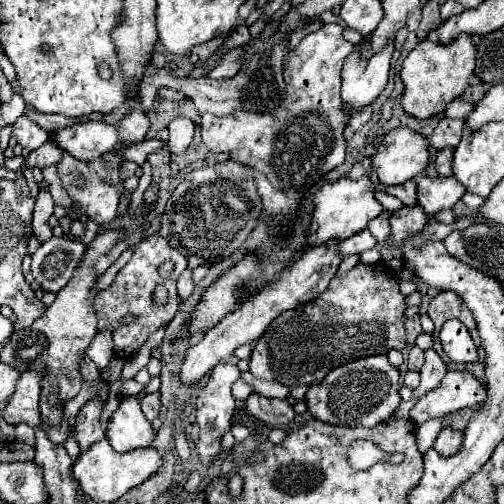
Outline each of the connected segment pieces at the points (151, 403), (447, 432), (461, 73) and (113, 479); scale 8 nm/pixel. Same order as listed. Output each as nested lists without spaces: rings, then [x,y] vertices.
[[[158,393],[146,395],[146,397],[140,401],[140,407],[142,407],[142,413],[148,417],[148,421],[152,423],[152,421],[158,417],[158,411],[160,411],[160,395],[158,395]]]
[[[446,427],[446,429],[442,429],[440,431],[440,435],[438,435],[438,439],[434,441],[434,449],[436,449],[436,453],[440,453],[440,455],[452,455],[452,453],[456,453],[460,447],[460,443],[462,443],[462,431],[456,431],[456,429],[452,429],[452,427]]]
[[[460,35],[450,45],[440,45],[428,39],[418,43],[404,59],[400,71],[400,77],[404,81],[402,109],[416,119],[428,119],[440,115],[450,101],[464,95],[468,79],[474,71],[474,57],[476,49],[470,41],[470,35]]]
[[[96,441],[94,445],[90,445],[86,451],[82,451],[74,463],[74,479],[78,481],[78,485],[82,487],[82,493],[100,503],[100,501],[116,501],[118,497],[122,497],[128,489],[140,485],[144,479],[148,479],[152,473],[158,471],[158,467],[162,465],[162,459],[160,455],[150,449],[150,447],[144,447],[144,449],[134,449],[134,451],[126,451],[126,453],[118,453],[110,447],[108,441]]]

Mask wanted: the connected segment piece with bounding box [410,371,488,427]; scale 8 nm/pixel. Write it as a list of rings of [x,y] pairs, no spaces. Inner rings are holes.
[[[450,371],[430,393],[422,395],[410,411],[410,421],[420,427],[422,423],[438,417],[446,417],[466,407],[486,403],[486,389],[470,373]]]

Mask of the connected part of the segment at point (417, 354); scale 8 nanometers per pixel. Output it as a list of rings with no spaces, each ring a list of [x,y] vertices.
[[[412,347],[410,351],[408,351],[408,359],[406,359],[406,365],[408,365],[408,369],[410,371],[418,371],[420,367],[422,367],[422,363],[424,363],[424,351],[420,349],[420,347]]]

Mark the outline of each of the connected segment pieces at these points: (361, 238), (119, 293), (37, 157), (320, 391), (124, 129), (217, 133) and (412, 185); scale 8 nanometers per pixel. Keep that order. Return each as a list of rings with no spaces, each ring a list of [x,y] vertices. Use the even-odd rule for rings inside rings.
[[[364,229],[362,233],[356,233],[354,237],[348,237],[346,241],[340,241],[338,243],[338,255],[342,259],[346,259],[350,255],[360,255],[366,249],[372,249],[372,247],[374,247],[374,237],[370,235],[368,229]]]
[[[150,235],[146,239],[142,239],[138,245],[134,245],[134,253],[132,259],[118,271],[118,275],[114,277],[112,285],[102,289],[98,293],[98,297],[94,299],[94,311],[100,323],[100,329],[110,327],[112,329],[112,339],[114,339],[114,353],[116,357],[128,357],[134,351],[138,351],[144,341],[162,325],[170,323],[170,319],[174,317],[174,313],[178,311],[178,295],[176,295],[176,281],[180,277],[180,273],[186,269],[186,255],[182,255],[180,251],[172,249],[168,245],[168,241],[160,235]],[[164,261],[174,261],[174,271],[164,279],[160,277],[158,269]],[[156,285],[166,285],[168,289],[168,303],[162,307],[156,307],[152,303],[152,291]],[[124,315],[136,315],[136,321],[130,325],[122,325],[120,319]]]
[[[46,141],[42,147],[34,149],[28,153],[24,165],[30,167],[46,167],[46,165],[56,165],[58,161],[62,161],[62,149],[50,141]]]
[[[372,355],[346,363],[326,375],[322,383],[316,383],[306,393],[308,413],[330,425],[342,427],[376,427],[386,421],[400,403],[398,395],[398,369],[390,365],[386,355]],[[328,391],[328,395],[326,395]],[[328,403],[328,407],[326,407]]]
[[[134,105],[132,113],[126,115],[120,123],[118,123],[118,131],[120,131],[120,141],[142,141],[146,137],[146,133],[150,131],[150,121],[148,117],[142,113],[140,105]]]
[[[322,25],[318,31],[306,35],[294,57],[288,59],[286,69],[286,99],[274,113],[232,113],[228,117],[214,117],[202,115],[202,141],[214,153],[228,153],[230,159],[250,165],[254,169],[254,179],[258,185],[258,193],[264,203],[264,215],[276,217],[278,221],[286,223],[292,217],[302,195],[330,169],[338,167],[346,155],[346,141],[344,141],[344,125],[346,117],[342,115],[342,99],[340,99],[340,73],[344,59],[354,51],[354,45],[342,37],[342,27]],[[258,175],[266,177],[268,183],[258,183]]]
[[[410,179],[410,181],[402,183],[402,185],[386,187],[386,193],[398,197],[398,199],[400,199],[404,205],[408,205],[408,207],[414,207],[414,205],[416,205],[416,181],[414,181],[414,179]]]

